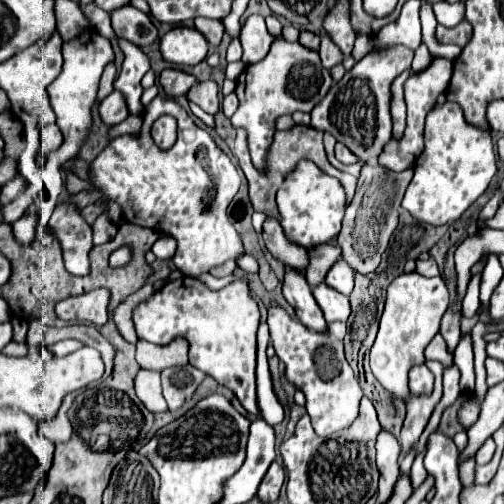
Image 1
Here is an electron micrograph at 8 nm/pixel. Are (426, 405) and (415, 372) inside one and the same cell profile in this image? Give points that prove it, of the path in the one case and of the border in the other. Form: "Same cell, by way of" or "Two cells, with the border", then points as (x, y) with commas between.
Two cells, with the border (411, 396), (428, 396), (431, 395), (432, 391), (434, 390), (435, 379), (433, 373), (428, 369), (428, 367), (426, 367), (425, 364)

